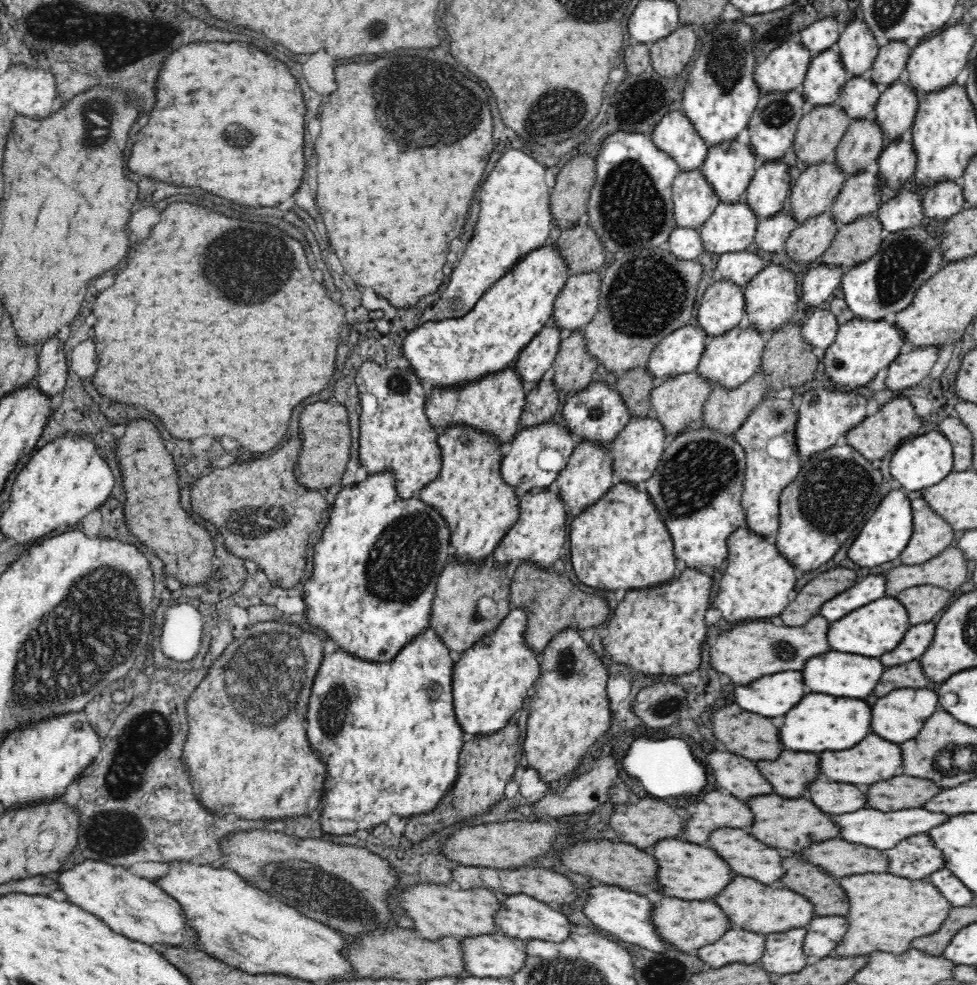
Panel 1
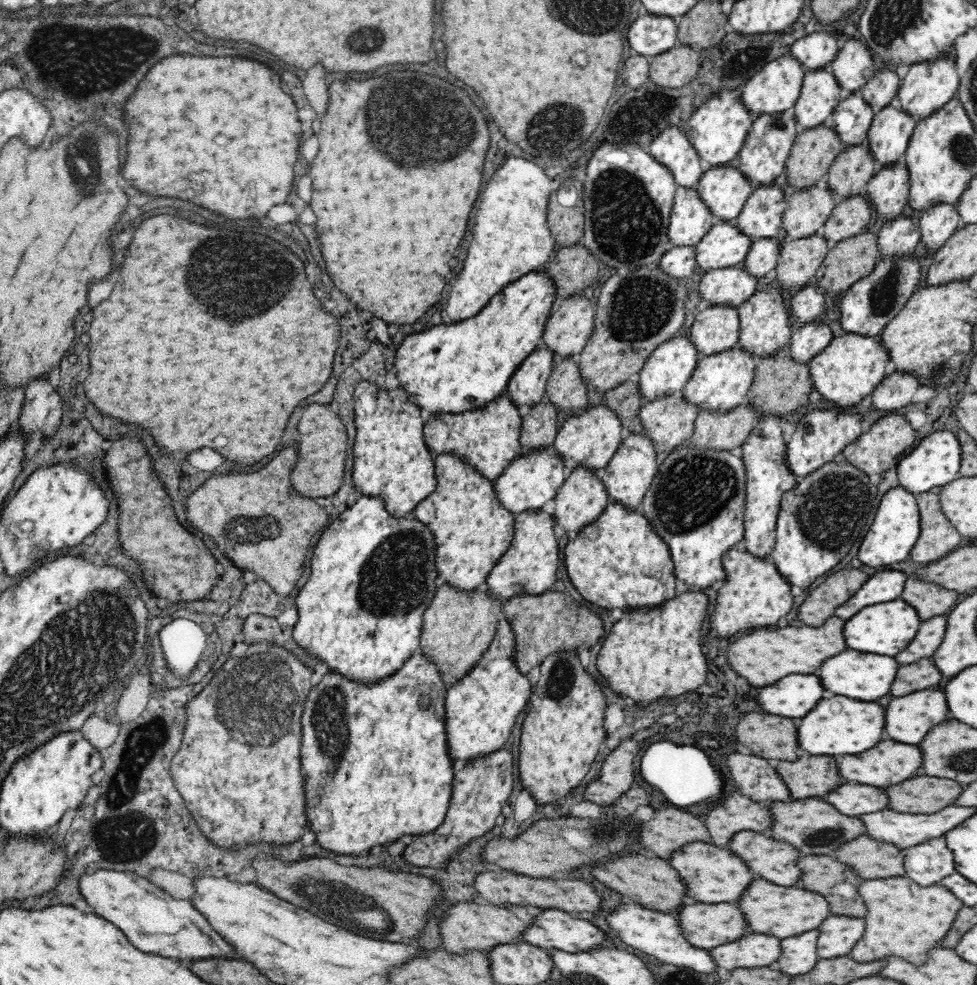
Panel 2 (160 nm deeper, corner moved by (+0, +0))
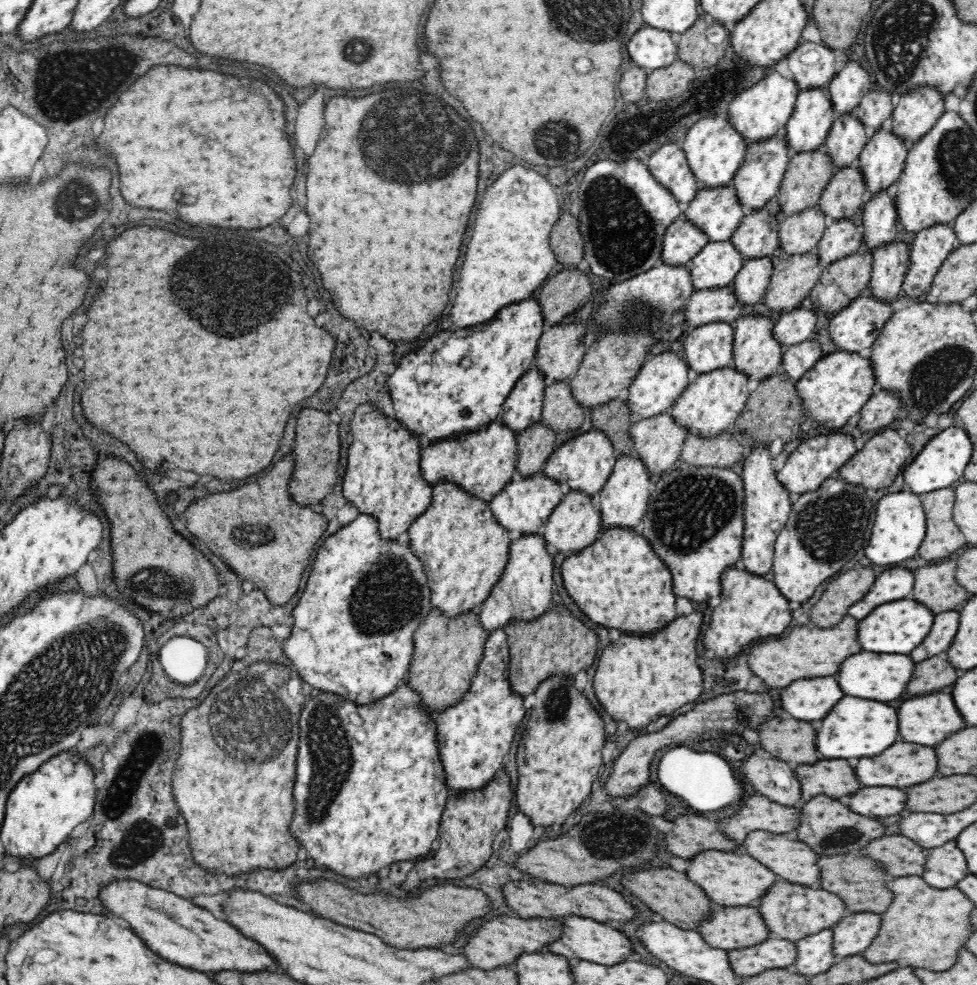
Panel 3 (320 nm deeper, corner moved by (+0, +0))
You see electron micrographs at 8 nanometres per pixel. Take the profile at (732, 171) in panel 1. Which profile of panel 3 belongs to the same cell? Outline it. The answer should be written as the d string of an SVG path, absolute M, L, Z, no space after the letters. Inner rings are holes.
M732 184L720 190L699 190L682 214L704 232L708 242L730 241L745 215Z

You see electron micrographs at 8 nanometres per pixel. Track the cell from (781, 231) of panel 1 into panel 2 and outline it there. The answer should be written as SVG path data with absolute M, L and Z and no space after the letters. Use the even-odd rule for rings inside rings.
M756 239L751 243L747 258L740 265L749 276L756 278L766 277L769 272L777 268L780 256L780 242L773 239Z

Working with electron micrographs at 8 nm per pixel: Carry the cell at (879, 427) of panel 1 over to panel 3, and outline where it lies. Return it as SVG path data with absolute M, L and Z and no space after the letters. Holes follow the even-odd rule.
M886 428L865 442L862 450L840 468L839 476L846 483L856 485L856 487L877 491L888 488L896 480L896 476L902 474L902 467L906 468L908 458L910 458L910 446L906 440L895 429Z

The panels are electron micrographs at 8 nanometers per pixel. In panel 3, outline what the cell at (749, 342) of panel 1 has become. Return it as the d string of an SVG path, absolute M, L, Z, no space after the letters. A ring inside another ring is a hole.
M726 367L693 377L668 413L688 435L711 439L732 428L735 420L742 416L749 395L748 377L732 367Z

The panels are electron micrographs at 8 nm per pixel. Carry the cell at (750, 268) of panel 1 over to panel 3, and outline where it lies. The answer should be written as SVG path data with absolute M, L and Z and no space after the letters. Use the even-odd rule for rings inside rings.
M732 285L719 289L694 291L684 310L684 323L692 328L705 324L724 322L734 324L740 317Z

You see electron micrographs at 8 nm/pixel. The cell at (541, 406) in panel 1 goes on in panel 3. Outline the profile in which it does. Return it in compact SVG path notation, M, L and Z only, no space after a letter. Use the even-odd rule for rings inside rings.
M538 422L515 437L518 447L515 471L517 478L525 479L540 473L548 457L555 451L556 433Z

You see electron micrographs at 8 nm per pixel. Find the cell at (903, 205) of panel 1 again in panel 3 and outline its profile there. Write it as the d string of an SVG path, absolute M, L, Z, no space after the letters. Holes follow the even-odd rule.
M893 242L873 252L873 270L867 294L876 301L893 303L897 300L904 276L909 268L910 245Z

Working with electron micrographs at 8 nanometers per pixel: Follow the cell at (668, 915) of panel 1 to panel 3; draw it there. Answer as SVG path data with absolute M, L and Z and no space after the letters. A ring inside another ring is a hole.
M736 906L736 908L714 910L708 922L703 922L699 926L699 933L714 948L726 951L756 946L773 937L764 924L758 908L752 908L752 906Z

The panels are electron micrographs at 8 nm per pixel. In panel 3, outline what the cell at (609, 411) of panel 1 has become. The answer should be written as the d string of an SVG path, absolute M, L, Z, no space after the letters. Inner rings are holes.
M591 429L555 449L541 472L556 483L568 486L569 491L584 491L584 495L592 498L603 489L616 461L617 456L608 436L602 431Z

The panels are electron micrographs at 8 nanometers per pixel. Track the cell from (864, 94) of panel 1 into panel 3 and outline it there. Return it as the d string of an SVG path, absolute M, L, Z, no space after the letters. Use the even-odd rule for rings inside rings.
M854 113L837 116L826 138L826 151L835 171L855 165L870 140L868 130Z

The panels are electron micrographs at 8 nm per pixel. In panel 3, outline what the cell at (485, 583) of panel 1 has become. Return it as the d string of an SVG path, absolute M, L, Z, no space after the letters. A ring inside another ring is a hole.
M432 609L413 637L414 649L405 683L416 692L426 711L440 714L458 704L477 674L489 633L480 625L479 610L458 618L445 618Z

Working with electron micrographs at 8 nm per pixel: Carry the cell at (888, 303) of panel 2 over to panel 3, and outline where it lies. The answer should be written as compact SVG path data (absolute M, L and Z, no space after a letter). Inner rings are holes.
M864 290L862 295L829 320L828 333L836 350L864 355L894 313L892 303L876 301Z

